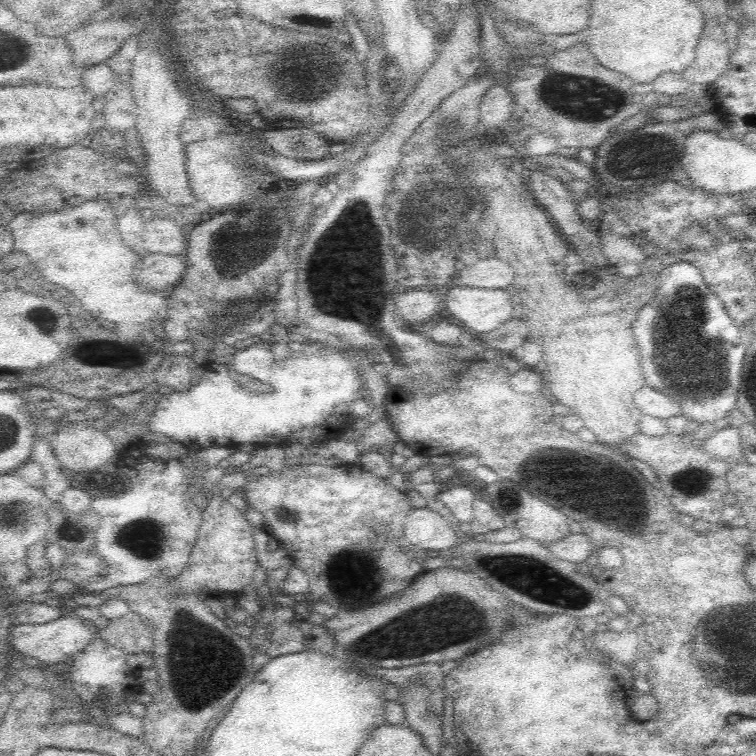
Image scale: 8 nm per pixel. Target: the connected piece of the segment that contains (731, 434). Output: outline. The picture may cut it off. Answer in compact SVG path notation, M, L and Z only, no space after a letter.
M736 424L731 426L726 426L715 432L712 438L704 441L704 450L714 456L714 458L722 458L726 460L730 467L736 466L736 458L740 460L740 433Z

